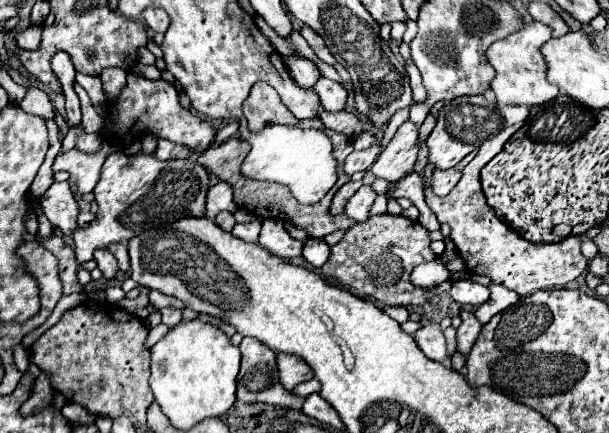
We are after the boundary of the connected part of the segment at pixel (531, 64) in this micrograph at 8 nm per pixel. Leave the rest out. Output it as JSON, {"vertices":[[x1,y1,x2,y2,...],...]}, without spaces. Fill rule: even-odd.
{"vertices":[[528,22,522,30,514,32,512,36,494,42,486,58,496,70,496,78,492,80,492,90,496,94,496,102,500,106,540,106,552,102,558,96,558,88,548,84,544,78,544,58,540,56,540,46,552,36,552,28,540,22]]}

